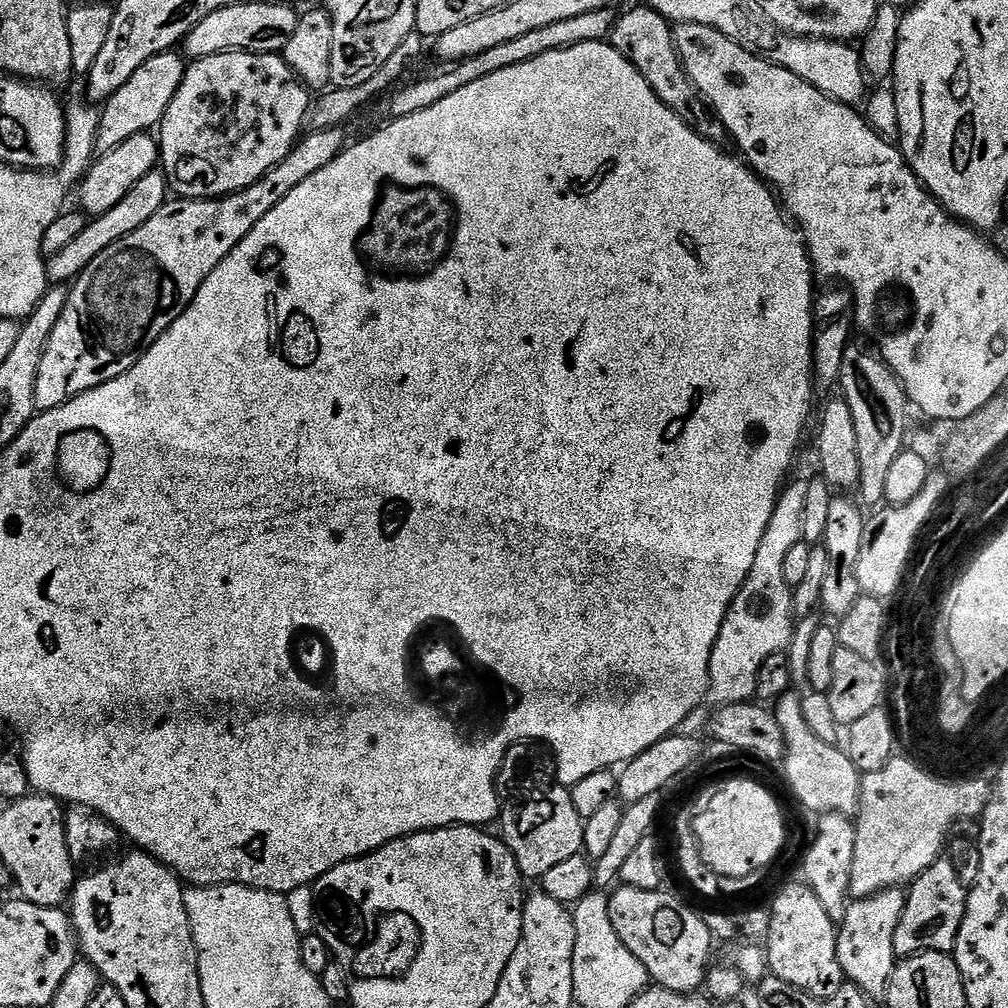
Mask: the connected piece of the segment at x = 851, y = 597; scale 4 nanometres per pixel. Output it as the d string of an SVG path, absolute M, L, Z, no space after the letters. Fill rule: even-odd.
M836 494L832 497L828 521L826 521L826 534L822 541L829 562L827 577L822 585L820 608L836 616L835 618L843 618L846 614L850 614L850 610L862 595L858 582L858 558L861 557L862 532L866 516L860 513L861 505L855 499L847 500L844 496L847 495Z

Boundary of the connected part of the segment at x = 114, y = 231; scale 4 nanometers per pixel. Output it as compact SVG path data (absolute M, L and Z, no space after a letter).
M154 170L146 174L146 178L141 178L126 194L126 198L122 198L122 202L114 206L114 210L106 210L106 214L95 217L82 230L82 234L74 238L74 242L70 242L63 250L58 250L58 254L54 254L47 261L49 281L56 286L64 286L75 281L76 277L82 274L82 270L86 270L90 262L94 262L94 258L98 258L98 254L106 250L106 246L114 246L114 242L126 238L126 234L134 234L138 226L146 226L146 222L150 222L150 218L154 218L154 214L162 210L169 196L170 189L163 171Z

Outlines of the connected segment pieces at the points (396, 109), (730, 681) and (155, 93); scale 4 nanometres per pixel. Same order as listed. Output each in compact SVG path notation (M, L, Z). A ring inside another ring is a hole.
M609 9L594 10L594 14L581 14L578 18L569 18L563 22L554 22L542 30L533 30L522 38L514 38L514 42L502 42L502 46L493 46L486 50L486 54L478 54L469 60L462 60L459 64L449 67L448 72L440 72L437 76L430 76L414 84L400 86L391 93L392 101L388 104L388 116L393 120L406 118L410 114L418 114L418 110L430 110L442 98L450 98L462 86L470 86L470 82L478 82L478 78L486 78L486 74L498 74L498 70L506 70L506 66L518 66L522 62L530 62L542 54L550 54L554 50L562 50L570 46L578 46L586 42L604 42L612 33L614 16Z
M808 480L791 481L781 493L774 514L762 536L757 557L750 574L735 596L731 610L723 620L718 641L711 651L708 667L707 703L717 708L721 705L745 703L755 697L757 674L767 657L787 651L795 632L796 615L793 610L793 589L784 578L784 559L788 551L803 541L802 514L805 513Z
M175 51L163 52L150 58L150 62L142 62L142 66L134 70L130 82L126 82L122 90L105 100L100 108L100 132L96 135L97 153L103 154L122 146L126 138L151 133L166 114L170 102L174 102L174 94L178 94L185 67L185 57Z

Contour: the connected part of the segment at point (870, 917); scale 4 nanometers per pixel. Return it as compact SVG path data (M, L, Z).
M903 887L887 888L885 892L879 892L873 896L867 896L862 900L853 899L844 909L844 919L839 921L836 941L838 942L838 962L844 971L844 979L847 983L857 984L870 998L883 997L888 991L888 983L892 972L898 963L898 957L894 950L894 930L898 930L898 922L902 922L902 910L906 892Z

